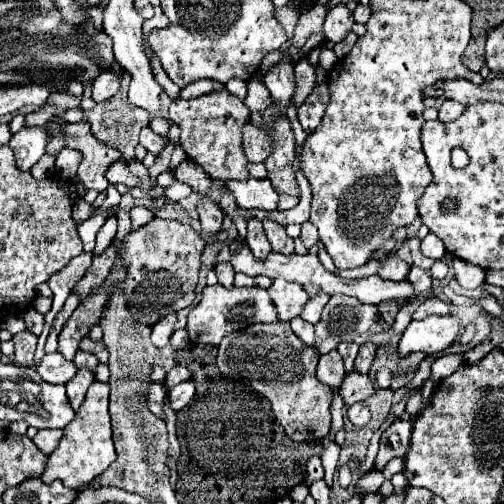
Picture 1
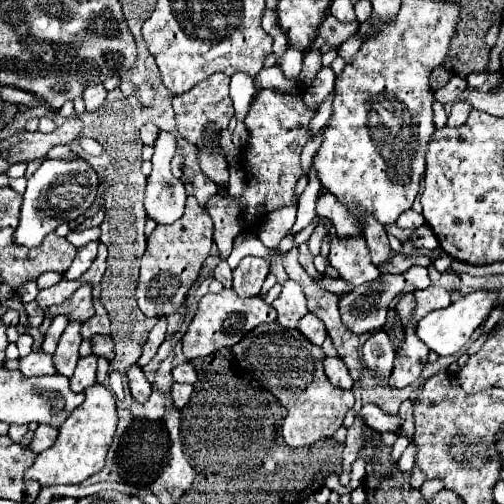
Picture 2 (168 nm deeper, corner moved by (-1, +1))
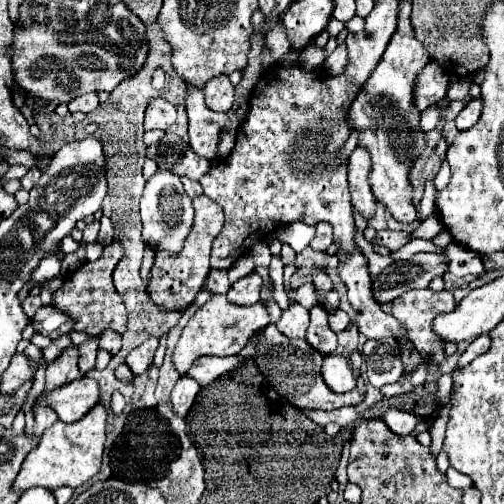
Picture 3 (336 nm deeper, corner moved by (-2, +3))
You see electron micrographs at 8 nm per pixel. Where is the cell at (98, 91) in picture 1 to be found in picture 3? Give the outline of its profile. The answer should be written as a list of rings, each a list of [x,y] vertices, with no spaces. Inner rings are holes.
[[[90,91],[90,93],[86,93],[86,95],[80,95],[80,97],[76,97],[76,99],[72,99],[72,101],[68,103],[70,113],[74,113],[74,111],[90,113],[90,111],[94,111],[96,107],[98,107],[98,93],[96,93],[96,91]]]

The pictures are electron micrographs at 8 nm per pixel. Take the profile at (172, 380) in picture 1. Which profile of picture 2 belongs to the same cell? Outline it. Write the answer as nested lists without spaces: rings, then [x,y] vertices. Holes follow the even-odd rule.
[[[183,363],[183,365],[177,365],[173,369],[173,381],[177,383],[195,383],[197,381],[197,371],[191,363]]]

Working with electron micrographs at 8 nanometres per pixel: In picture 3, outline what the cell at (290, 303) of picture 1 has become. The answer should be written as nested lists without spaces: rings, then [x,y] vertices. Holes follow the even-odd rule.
[[[290,303],[290,307],[282,311],[276,327],[288,337],[304,337],[308,329],[308,309],[300,303]]]

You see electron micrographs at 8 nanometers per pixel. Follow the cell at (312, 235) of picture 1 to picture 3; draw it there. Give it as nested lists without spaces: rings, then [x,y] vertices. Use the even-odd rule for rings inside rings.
[[[318,223],[316,225],[316,237],[312,239],[310,247],[314,251],[326,251],[332,245],[332,227],[330,223]]]

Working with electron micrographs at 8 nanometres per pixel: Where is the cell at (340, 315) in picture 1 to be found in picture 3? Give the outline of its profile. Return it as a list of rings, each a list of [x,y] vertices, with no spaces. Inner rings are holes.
[[[416,253],[410,261],[394,261],[372,281],[374,299],[384,305],[410,289],[426,289],[434,277],[442,277],[446,267],[444,255]]]

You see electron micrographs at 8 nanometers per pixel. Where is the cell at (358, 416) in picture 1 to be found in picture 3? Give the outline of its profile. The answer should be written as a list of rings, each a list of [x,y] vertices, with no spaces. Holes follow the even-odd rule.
[[[388,409],[382,419],[390,427],[390,431],[394,431],[396,435],[410,435],[410,433],[414,433],[416,417],[412,413],[408,413],[408,411]]]

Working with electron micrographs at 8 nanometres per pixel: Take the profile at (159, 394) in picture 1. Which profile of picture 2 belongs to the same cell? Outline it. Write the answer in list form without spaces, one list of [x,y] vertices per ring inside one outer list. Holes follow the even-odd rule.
[[[131,365],[131,367],[127,369],[127,379],[129,379],[129,389],[131,389],[133,399],[137,399],[137,401],[147,401],[149,395],[151,395],[151,385],[147,383],[141,367]]]

